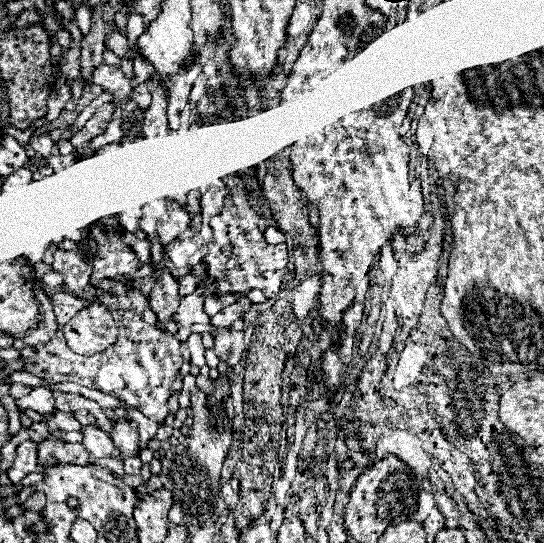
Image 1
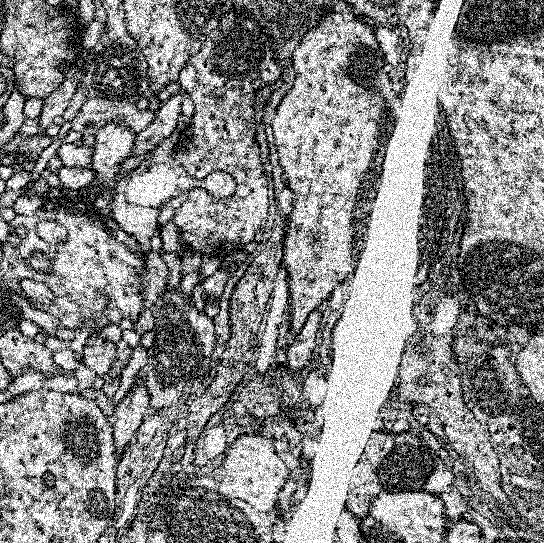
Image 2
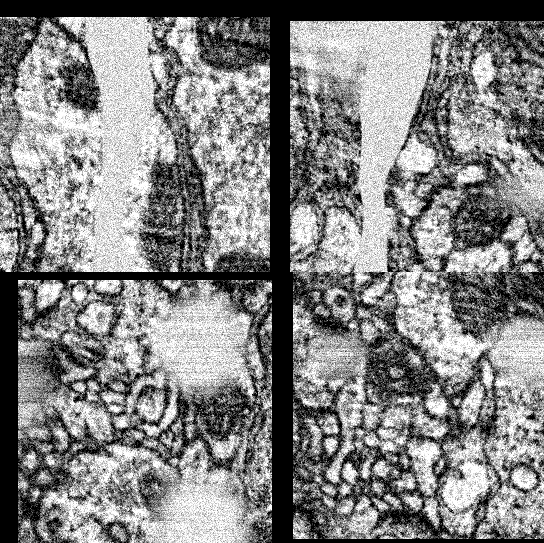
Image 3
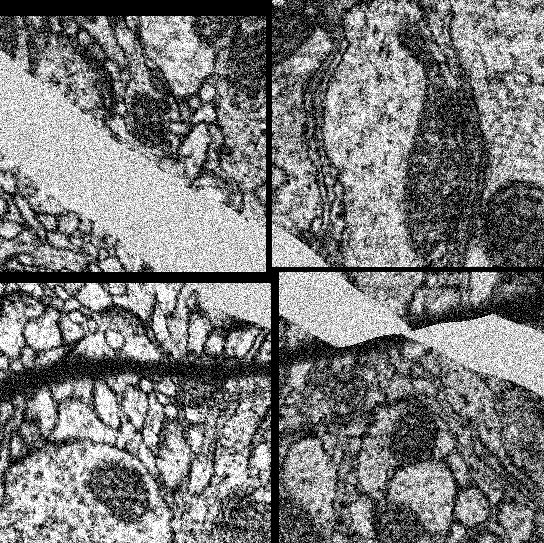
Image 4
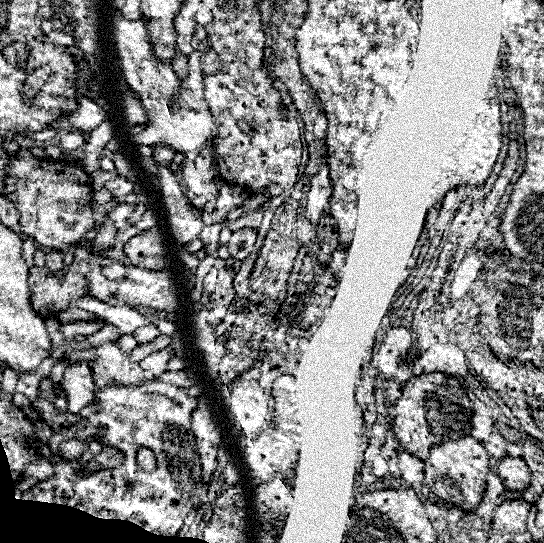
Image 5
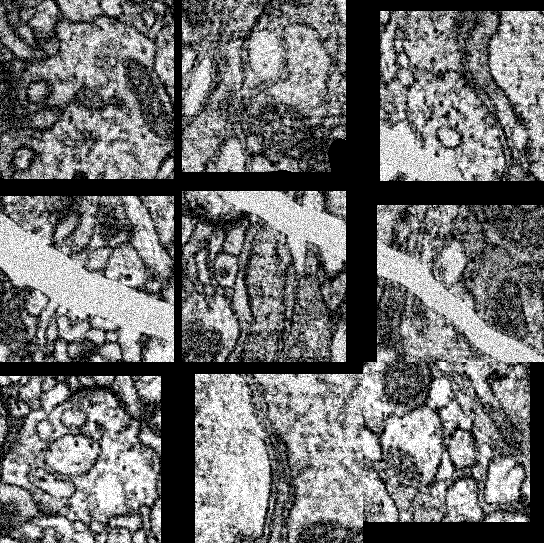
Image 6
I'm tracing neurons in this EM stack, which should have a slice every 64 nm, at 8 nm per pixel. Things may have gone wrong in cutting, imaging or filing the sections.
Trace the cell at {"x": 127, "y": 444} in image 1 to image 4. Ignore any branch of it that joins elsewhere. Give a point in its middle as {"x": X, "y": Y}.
{"x": 134, "y": 405}

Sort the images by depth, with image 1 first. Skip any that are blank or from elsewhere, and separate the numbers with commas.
1, 5, 6, 3, 2, 4

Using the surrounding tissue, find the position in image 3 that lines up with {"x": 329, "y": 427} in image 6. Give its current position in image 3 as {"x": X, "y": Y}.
{"x": 244, "y": 162}

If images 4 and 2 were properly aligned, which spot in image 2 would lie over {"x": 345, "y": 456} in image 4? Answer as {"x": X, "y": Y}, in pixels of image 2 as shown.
{"x": 297, "y": 461}

